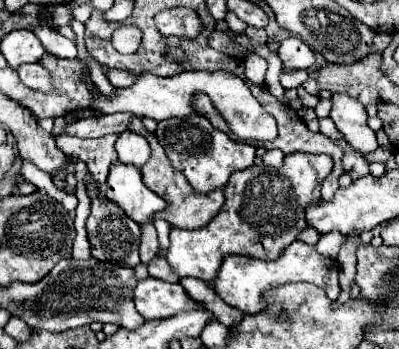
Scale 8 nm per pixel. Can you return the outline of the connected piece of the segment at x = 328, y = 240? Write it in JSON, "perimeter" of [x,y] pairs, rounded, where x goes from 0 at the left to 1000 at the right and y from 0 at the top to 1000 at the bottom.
{"perimeter":[[[830,662],[825,673],[810,673],[794,696],[794,719],[815,736],[830,736],[840,742],[845,725],[850,725],[850,708],[865,696],[865,679],[860,673],[845,673],[845,662]]]}

